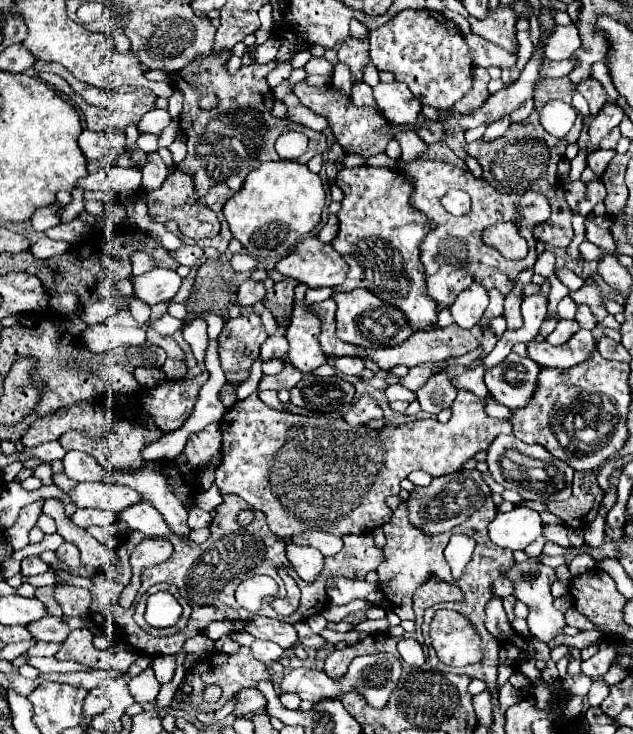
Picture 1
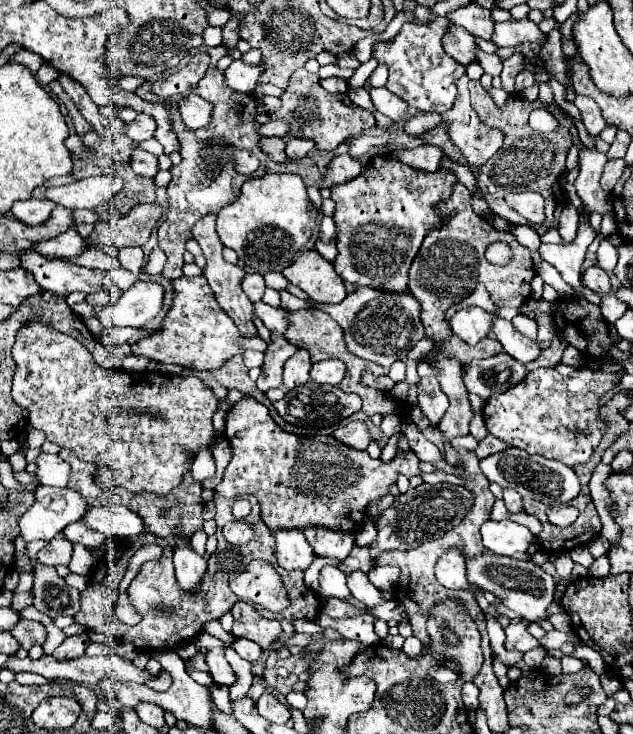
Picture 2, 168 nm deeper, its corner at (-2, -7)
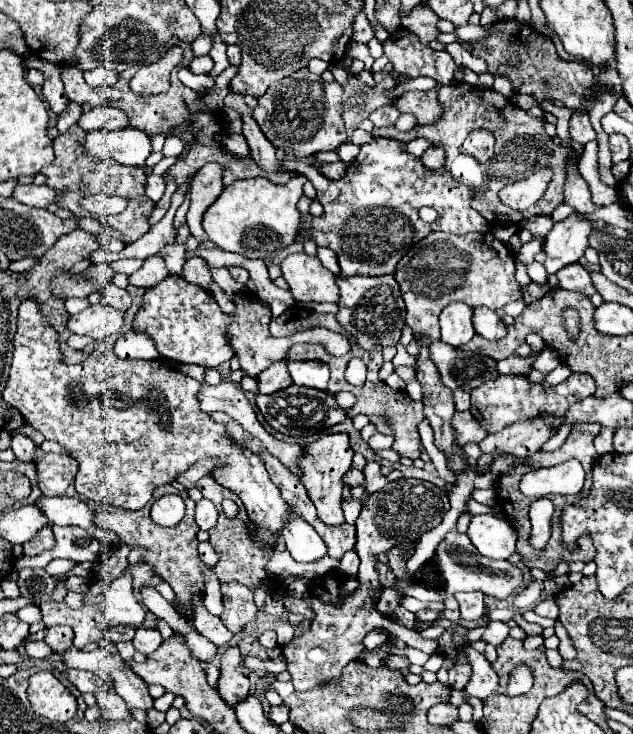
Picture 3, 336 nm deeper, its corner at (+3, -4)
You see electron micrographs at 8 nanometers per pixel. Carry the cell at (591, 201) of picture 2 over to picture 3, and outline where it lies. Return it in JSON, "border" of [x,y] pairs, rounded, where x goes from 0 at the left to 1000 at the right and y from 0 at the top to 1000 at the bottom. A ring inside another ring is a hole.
{"border":[[[904,292],[900,297],[878,302],[875,311],[859,322],[859,365],[869,373],[878,373],[885,365],[907,360],[923,349],[929,338],[929,316],[935,313],[935,302],[919,300],[916,292]]]}

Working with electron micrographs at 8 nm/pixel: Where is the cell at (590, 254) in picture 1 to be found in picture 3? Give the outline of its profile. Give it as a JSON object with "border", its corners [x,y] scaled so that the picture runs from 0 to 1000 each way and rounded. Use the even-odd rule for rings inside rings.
{"border":[[[847,294],[847,297],[837,297],[837,300],[828,300],[825,302],[828,311],[834,311],[840,316],[840,322],[859,322],[869,308],[872,308],[872,297],[856,297],[856,294]]]}

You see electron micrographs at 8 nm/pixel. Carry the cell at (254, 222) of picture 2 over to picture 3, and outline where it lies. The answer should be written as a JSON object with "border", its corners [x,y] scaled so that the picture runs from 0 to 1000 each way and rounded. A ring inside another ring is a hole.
{"border":[[[464,240],[455,251],[430,251],[420,243],[395,243],[395,245],[373,245],[351,259],[341,275],[325,286],[319,311],[329,324],[357,343],[376,343],[389,351],[414,351],[427,354],[436,351],[445,341],[452,341],[474,308],[471,292],[471,272],[477,267],[477,251],[483,240]]]}

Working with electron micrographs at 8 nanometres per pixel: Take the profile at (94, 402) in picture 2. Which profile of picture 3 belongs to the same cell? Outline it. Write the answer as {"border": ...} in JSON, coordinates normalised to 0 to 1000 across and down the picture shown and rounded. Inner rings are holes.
{"border":[[[35,411],[28,452],[22,458],[22,488],[16,499],[16,515],[6,531],[13,553],[25,553],[51,583],[70,591],[73,599],[85,599],[107,610],[117,627],[126,632],[117,665],[139,681],[158,689],[221,695],[237,678],[240,668],[256,659],[269,659],[281,646],[297,640],[316,624],[344,624],[344,632],[332,643],[335,651],[363,670],[376,673],[392,703],[423,722],[439,728],[445,722],[445,706],[452,706],[452,684],[442,668],[430,659],[414,624],[395,616],[379,602],[370,602],[354,578],[344,578],[313,556],[313,526],[306,515],[291,512],[272,501],[253,499],[250,490],[193,490],[180,482],[180,460],[158,463],[130,496],[104,499],[95,490],[88,466],[76,466],[76,439],[60,422],[57,411]]]}

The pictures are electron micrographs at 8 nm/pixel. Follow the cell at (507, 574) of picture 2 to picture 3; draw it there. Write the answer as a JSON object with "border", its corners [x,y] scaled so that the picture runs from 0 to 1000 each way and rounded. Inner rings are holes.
{"border":[[[714,719],[701,730],[701,736],[692,741],[692,747],[689,747],[689,768],[695,774],[695,782],[705,790],[703,804],[706,812],[700,823],[701,828],[708,831],[725,831],[716,830],[709,824],[709,816],[720,807],[749,807],[749,804],[758,804],[768,812],[803,815],[806,809],[812,809],[812,807],[818,807],[818,804],[825,804],[831,798],[831,793],[825,787],[825,777],[818,777],[812,768],[806,768],[799,763],[771,763],[771,760],[761,760],[755,755],[755,749],[749,749],[742,733],[736,728],[730,728],[730,725],[724,725],[720,719]]]}

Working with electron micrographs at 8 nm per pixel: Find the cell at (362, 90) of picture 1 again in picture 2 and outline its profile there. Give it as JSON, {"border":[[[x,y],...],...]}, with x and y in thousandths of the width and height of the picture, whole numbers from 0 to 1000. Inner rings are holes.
{"border":[[[586,78],[580,86],[573,86],[573,89],[567,89],[564,94],[561,94],[561,99],[558,99],[558,105],[551,108],[551,113],[555,113],[555,119],[573,119],[577,116],[577,110],[580,110],[580,105],[589,99],[589,94],[596,91],[596,83]]]}

